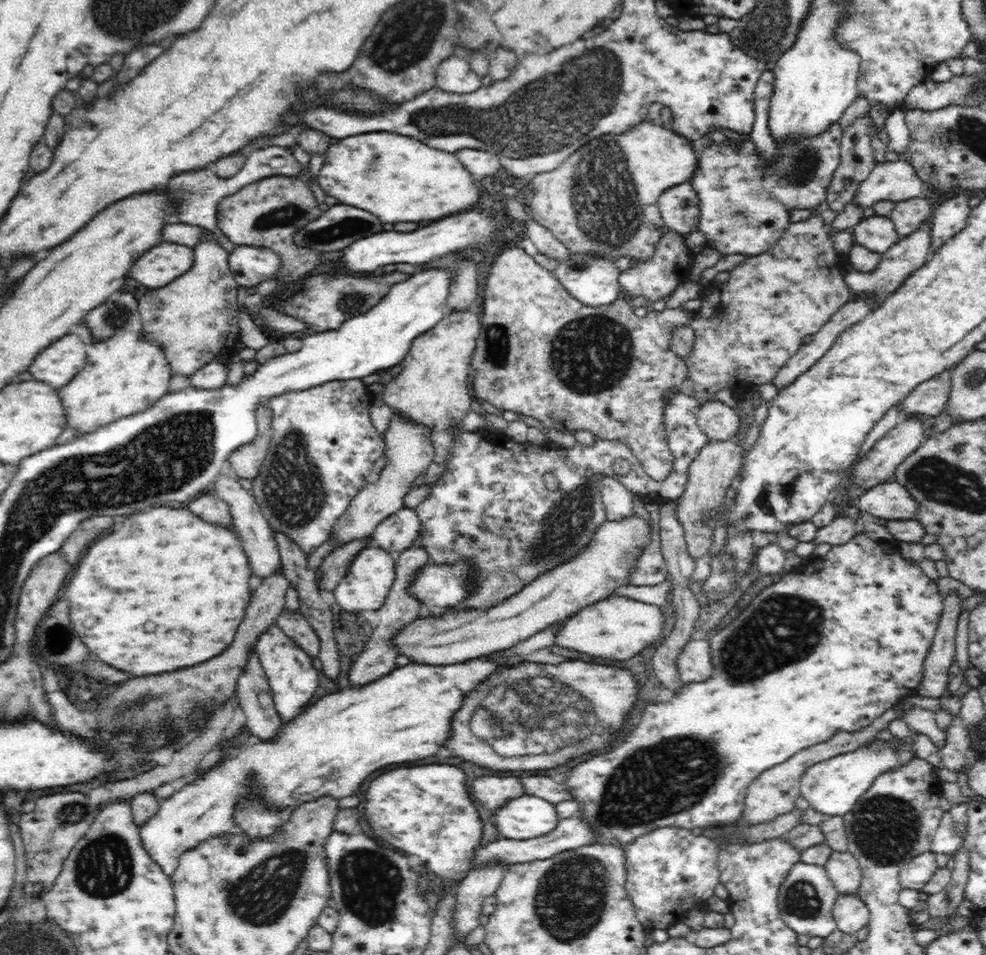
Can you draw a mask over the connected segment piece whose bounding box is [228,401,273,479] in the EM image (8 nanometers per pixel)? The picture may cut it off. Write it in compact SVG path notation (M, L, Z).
M258 402L254 413L257 422L256 438L249 444L237 448L229 456L230 464L228 465L228 470L240 478L252 479L258 476L272 441L271 422L273 412L267 402Z

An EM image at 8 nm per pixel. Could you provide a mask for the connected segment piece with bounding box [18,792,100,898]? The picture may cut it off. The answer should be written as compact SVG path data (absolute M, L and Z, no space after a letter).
M68 792L68 794L52 794L36 800L34 810L19 817L18 826L26 849L27 882L43 884L42 889L34 892L32 897L42 898L43 894L53 887L65 858L70 855L78 840L89 831L99 812L99 806L92 804L84 794Z

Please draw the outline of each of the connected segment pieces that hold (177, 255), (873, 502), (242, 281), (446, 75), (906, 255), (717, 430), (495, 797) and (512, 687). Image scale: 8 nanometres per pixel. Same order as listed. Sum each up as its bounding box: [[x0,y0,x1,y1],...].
[[129,240,193,290],[856,481,919,521],[228,245,281,287],[435,53,482,94],[845,221,931,308],[697,401,741,441],[472,776,528,813],[446,660,638,770]]

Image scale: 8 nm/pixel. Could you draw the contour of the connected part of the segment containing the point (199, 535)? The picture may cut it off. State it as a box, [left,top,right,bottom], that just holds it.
[68,508,254,676]

